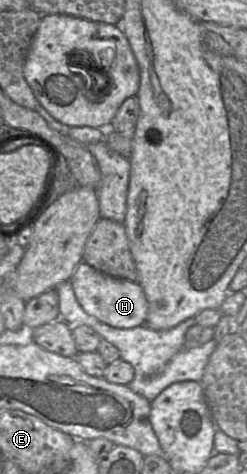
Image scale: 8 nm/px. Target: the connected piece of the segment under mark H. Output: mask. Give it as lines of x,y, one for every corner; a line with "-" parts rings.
85,261
78,264
69,281
83,310
99,321
122,329
145,324
148,302
138,282
109,276
96,270

